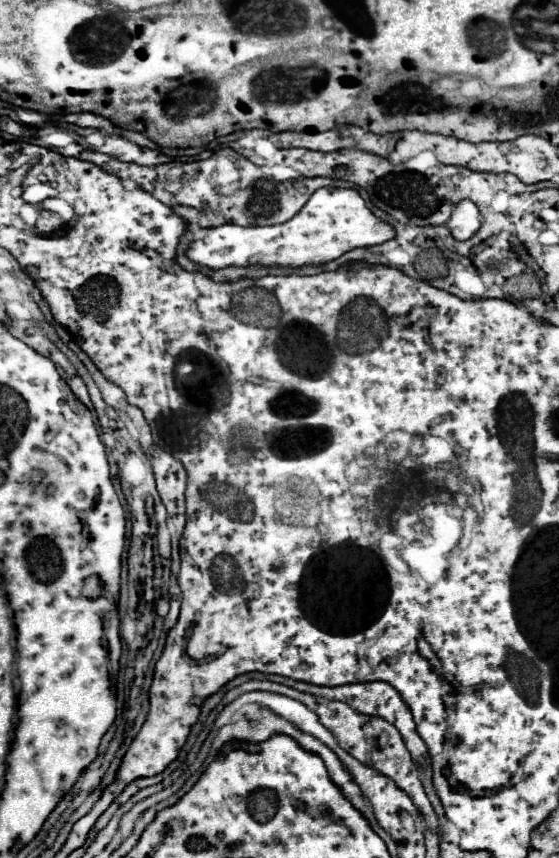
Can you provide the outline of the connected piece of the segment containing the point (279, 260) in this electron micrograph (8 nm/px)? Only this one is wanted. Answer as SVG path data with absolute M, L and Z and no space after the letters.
M319 188L287 222L273 226L225 224L203 230L203 238L189 246L189 258L201 266L303 266L323 264L359 246L377 246L395 238L395 228L379 220L355 188Z

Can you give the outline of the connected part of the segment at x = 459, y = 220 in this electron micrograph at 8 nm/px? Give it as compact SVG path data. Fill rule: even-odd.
M461 200L455 206L447 222L447 228L457 240L469 240L481 228L481 224L483 224L483 216L479 208L471 200Z

